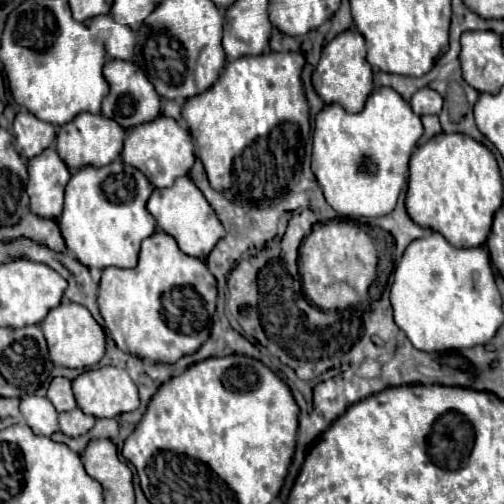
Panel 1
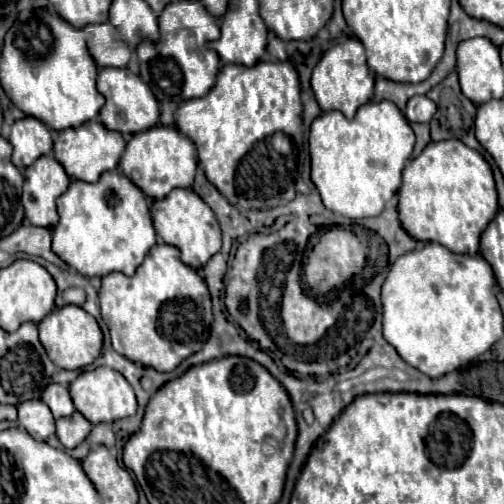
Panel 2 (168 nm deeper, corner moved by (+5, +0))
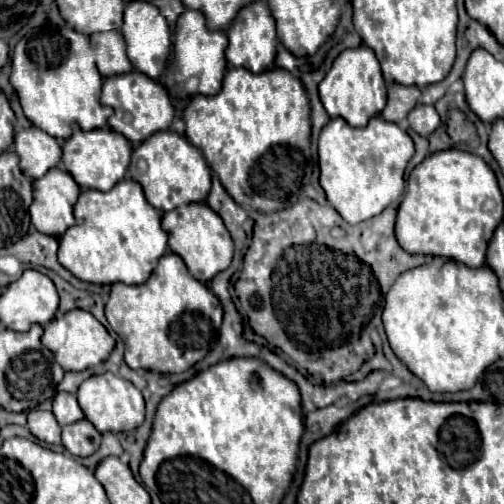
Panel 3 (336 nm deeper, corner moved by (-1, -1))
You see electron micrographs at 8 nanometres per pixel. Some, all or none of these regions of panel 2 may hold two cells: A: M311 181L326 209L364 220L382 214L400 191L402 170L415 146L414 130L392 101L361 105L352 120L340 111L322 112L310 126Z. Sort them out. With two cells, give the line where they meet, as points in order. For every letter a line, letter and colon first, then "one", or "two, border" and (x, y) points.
A: one

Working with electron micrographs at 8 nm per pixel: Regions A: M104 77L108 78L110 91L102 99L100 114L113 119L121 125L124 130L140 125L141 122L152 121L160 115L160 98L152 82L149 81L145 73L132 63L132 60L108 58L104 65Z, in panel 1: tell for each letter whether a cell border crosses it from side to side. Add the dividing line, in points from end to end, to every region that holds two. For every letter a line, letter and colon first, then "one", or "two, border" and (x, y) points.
A: one

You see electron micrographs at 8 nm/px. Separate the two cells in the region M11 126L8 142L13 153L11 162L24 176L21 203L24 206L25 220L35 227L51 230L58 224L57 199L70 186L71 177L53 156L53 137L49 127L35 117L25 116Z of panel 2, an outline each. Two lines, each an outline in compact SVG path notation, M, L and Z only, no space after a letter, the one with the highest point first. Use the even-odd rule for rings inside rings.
M25 116L13 124L7 139L13 148L11 162L23 173L40 157L53 154L53 137L49 127L35 117Z
M53 154L40 157L23 171L21 203L25 220L35 227L51 230L58 224L57 199L70 186L71 177Z

